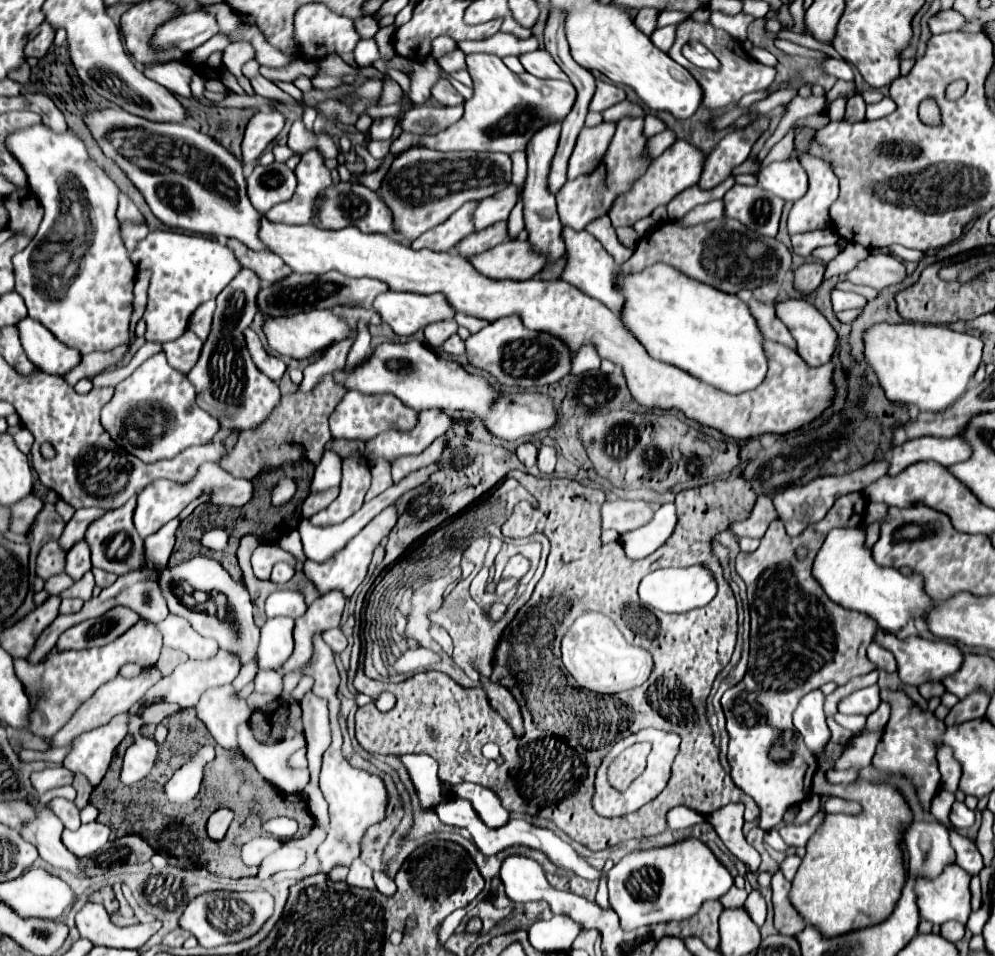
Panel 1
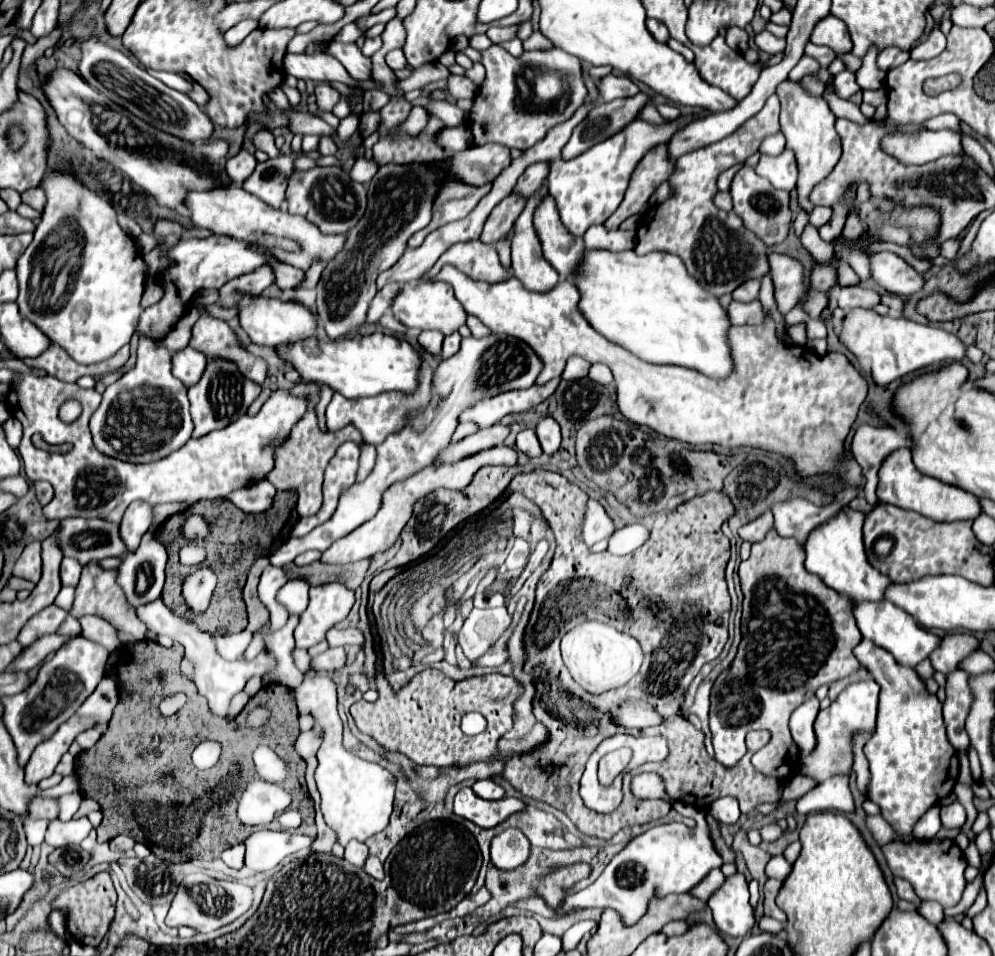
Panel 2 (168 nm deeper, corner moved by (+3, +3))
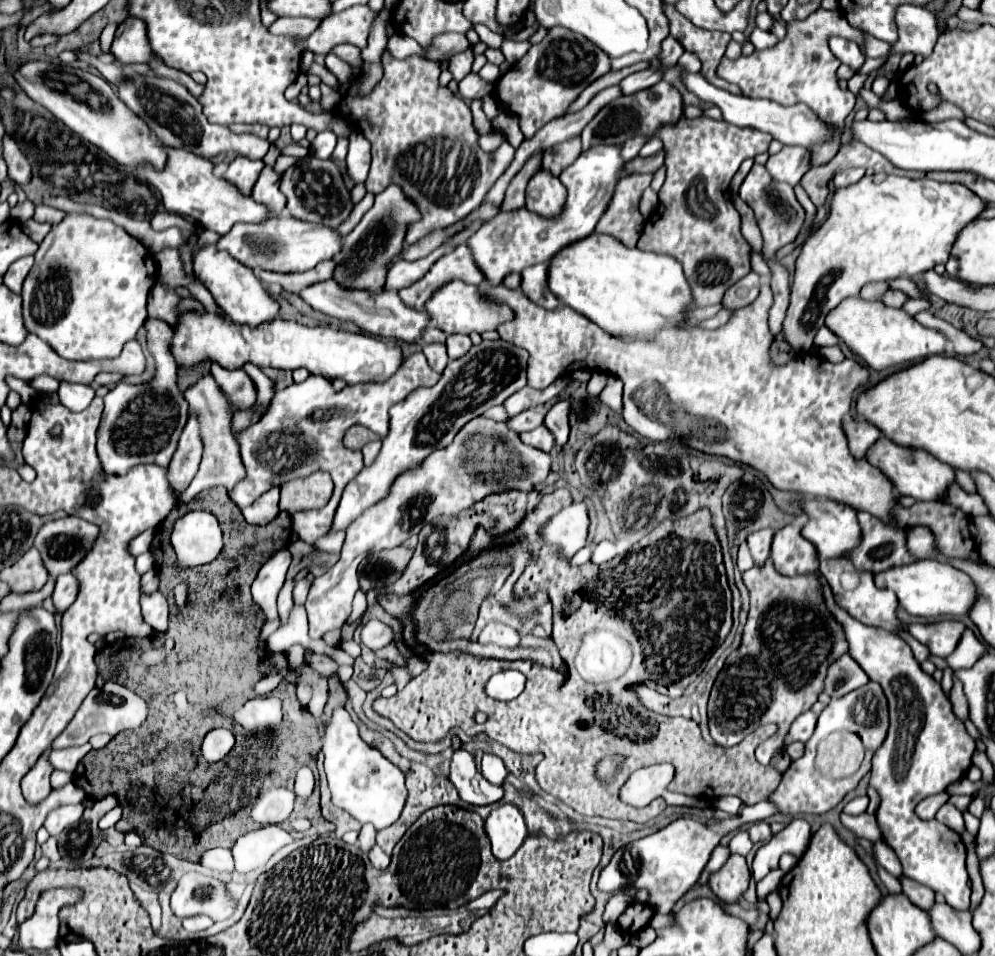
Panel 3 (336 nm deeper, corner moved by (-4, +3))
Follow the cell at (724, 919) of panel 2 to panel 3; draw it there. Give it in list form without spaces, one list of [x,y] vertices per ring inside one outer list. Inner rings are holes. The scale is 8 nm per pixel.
[[[730,854],[726,864],[708,878],[708,886],[712,888],[712,892],[726,904],[732,904],[738,896],[742,896],[742,892],[748,888],[748,882],[750,868],[740,854]]]

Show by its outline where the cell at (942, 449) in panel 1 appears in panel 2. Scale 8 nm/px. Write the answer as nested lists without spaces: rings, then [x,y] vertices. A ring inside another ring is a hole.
[[[863,424],[857,428],[853,436],[853,456],[857,464],[863,470],[863,476],[867,478],[867,484],[863,488],[865,500],[875,506],[879,502],[875,490],[879,482],[879,466],[883,464],[883,458],[887,454],[899,450],[899,448],[909,448],[913,450],[913,440],[909,436],[909,430],[895,430],[895,428],[877,428]]]

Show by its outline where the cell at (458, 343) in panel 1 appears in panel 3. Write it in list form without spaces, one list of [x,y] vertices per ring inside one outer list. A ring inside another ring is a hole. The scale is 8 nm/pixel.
[[[452,334],[452,336],[448,336],[446,346],[448,346],[448,356],[454,360],[454,358],[464,356],[470,350],[472,342],[470,342],[470,336],[466,336],[466,334]]]

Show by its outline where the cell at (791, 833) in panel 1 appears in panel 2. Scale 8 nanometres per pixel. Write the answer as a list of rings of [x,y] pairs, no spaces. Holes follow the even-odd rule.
[[[767,824],[761,828],[761,836],[765,842],[773,842],[773,840],[779,840],[781,836],[785,834],[785,830],[779,826],[779,824]]]

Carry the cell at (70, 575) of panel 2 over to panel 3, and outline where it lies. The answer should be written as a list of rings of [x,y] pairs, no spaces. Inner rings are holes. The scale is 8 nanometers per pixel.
[[[62,574],[58,576],[58,582],[56,582],[56,588],[52,592],[52,602],[54,602],[54,608],[62,614],[74,600],[76,600],[76,594],[78,594],[78,582],[72,574]]]

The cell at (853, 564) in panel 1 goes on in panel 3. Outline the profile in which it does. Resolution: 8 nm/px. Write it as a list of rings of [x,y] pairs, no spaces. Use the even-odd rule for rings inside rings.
[[[802,498],[798,504],[800,504],[804,516],[808,518],[806,524],[802,526],[802,536],[818,548],[820,560],[842,558],[842,554],[846,550],[854,548],[860,542],[860,526],[858,526],[858,520],[856,520],[856,510],[852,510],[850,506],[842,506],[842,504],[826,500],[826,498],[822,498],[822,500]]]

